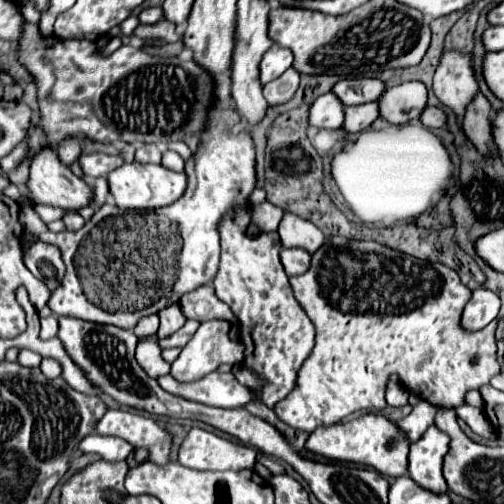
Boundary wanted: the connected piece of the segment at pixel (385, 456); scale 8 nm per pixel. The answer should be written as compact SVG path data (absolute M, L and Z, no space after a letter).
M367 413L357 419L313 431L309 435L305 447L327 459L355 461L361 465L371 465L381 475L396 478L404 475L408 466L409 441L405 433L400 431L394 422L383 417L381 413Z

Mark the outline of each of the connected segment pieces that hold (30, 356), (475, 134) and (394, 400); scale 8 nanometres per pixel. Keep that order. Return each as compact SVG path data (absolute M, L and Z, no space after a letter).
M21 349L17 355L17 363L23 367L37 367L41 363L41 357L29 349Z
M477 93L473 101L465 107L463 131L471 139L471 143L481 151L489 153L493 147L491 135L491 105L483 93Z
M391 377L391 379L389 379L389 385L387 385L387 389L385 389L387 403L393 405L393 407L403 407L403 405L407 405L407 395L409 395L409 393L403 389L403 385L401 385L395 377Z

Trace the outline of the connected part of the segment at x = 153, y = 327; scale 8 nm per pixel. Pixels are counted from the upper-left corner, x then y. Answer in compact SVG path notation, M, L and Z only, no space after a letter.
M149 315L145 319L141 319L135 327L135 335L137 337L145 337L145 335L155 335L159 329L159 315Z

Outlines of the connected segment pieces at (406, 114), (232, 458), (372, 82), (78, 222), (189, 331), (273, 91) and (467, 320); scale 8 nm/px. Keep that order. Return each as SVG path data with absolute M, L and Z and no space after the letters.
M421 81L401 83L389 87L379 99L381 117L393 125L405 125L413 119L419 119L427 107L427 87Z
M193 427L179 447L177 461L199 471L241 471L253 469L257 451L247 445L227 441L215 433Z
M371 77L371 79L343 79L333 87L333 93L347 107L377 101L383 91L385 91L385 83L377 77Z
M69 211L69 213L63 217L63 223L65 223L65 227L67 227L69 231L77 231L77 229L81 229L81 227L85 225L85 219L83 219L81 215L77 215L75 211Z
M187 321L177 333L173 333L171 337L167 337L167 339L161 339L159 341L159 347L163 347L163 349L169 349L169 347L183 347L191 337L193 337L193 331L197 329L197 321Z
M287 69L279 79L263 87L263 97L267 99L269 105L275 107L275 105L283 105L291 101L297 89L299 89L299 73L295 69Z
M479 287L479 289L473 291L469 303L465 305L461 325L467 331L479 331L497 317L499 307L501 307L499 297L493 291L485 289L485 287Z

